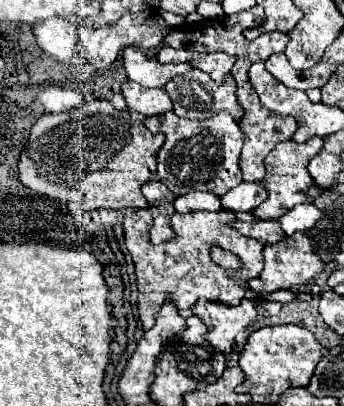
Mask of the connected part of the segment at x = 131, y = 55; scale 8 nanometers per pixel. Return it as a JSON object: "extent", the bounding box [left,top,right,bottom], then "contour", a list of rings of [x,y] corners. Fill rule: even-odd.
{"extent":[122,49,190,87],"contour":[[[124,49],[122,61],[128,79],[140,83],[142,87],[164,87],[172,77],[182,75],[190,69],[188,63],[162,65],[156,61],[156,57],[146,55],[140,49]]]}

